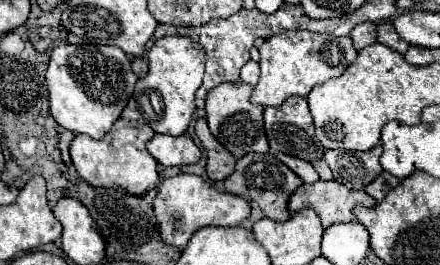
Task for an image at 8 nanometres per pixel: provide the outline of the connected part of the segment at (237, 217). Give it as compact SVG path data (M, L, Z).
M177 174L159 186L159 192L153 200L153 210L161 228L161 238L167 244L183 248L189 238L205 226L239 226L249 214L251 204L243 196L217 192L217 188L205 182L201 176L195 174Z

